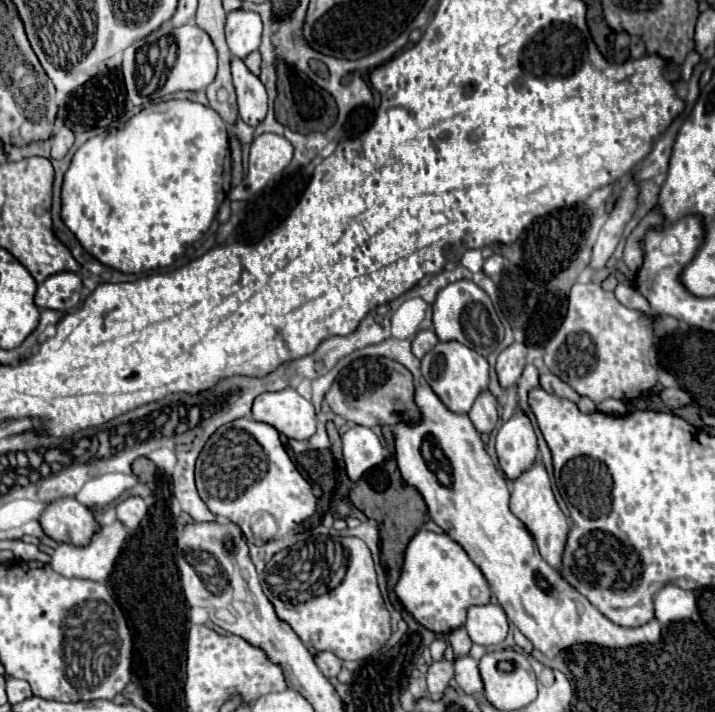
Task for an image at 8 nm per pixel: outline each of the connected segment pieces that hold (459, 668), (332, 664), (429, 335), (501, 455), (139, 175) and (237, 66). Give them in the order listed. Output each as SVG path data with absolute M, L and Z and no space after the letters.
M461 657L455 661L455 681L469 695L483 693L483 681L481 681L477 663L471 657Z
M321 651L317 657L315 657L315 663L317 663L317 667L321 669L321 673L327 677L327 679L331 679L331 677L337 677L337 673L341 671L341 659L339 657L335 657L333 653L329 653L329 651Z
M425 329L425 331L419 331L417 333L417 337L413 339L413 355L417 357L417 359L421 359L431 347L435 347L435 343L437 343L439 339L437 339L437 335L435 335L435 331L433 329Z
M517 409L509 421L501 423L497 431L497 459L509 479L519 471L527 471L537 459L537 437L531 419Z
M169 99L139 111L115 133L91 137L75 151L61 187L61 217L79 243L103 265L123 273L145 273L169 267L191 243L201 239L229 189L231 151L225 121L207 105Z
M233 59L231 71L233 71L233 85L237 91L237 101L239 101L239 115L247 125L257 127L267 115L265 87L257 75L247 71L241 59Z

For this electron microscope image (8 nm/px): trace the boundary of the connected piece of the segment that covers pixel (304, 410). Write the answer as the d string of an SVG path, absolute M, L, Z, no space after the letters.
M293 387L259 395L253 401L253 419L269 423L285 437L297 441L307 441L317 425L313 403L303 399Z

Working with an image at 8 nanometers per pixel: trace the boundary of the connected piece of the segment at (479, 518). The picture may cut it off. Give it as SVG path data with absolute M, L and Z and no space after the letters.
M417 389L415 401L423 413L419 427L399 423L395 433L395 459L403 479L425 499L431 519L455 539L469 559L481 569L509 621L539 649L553 657L577 643L591 643L607 649L657 643L659 621L643 627L619 627L601 615L553 569L539 551L533 551L533 537L525 523L509 509L509 489L493 465L471 419L449 411L433 389Z

